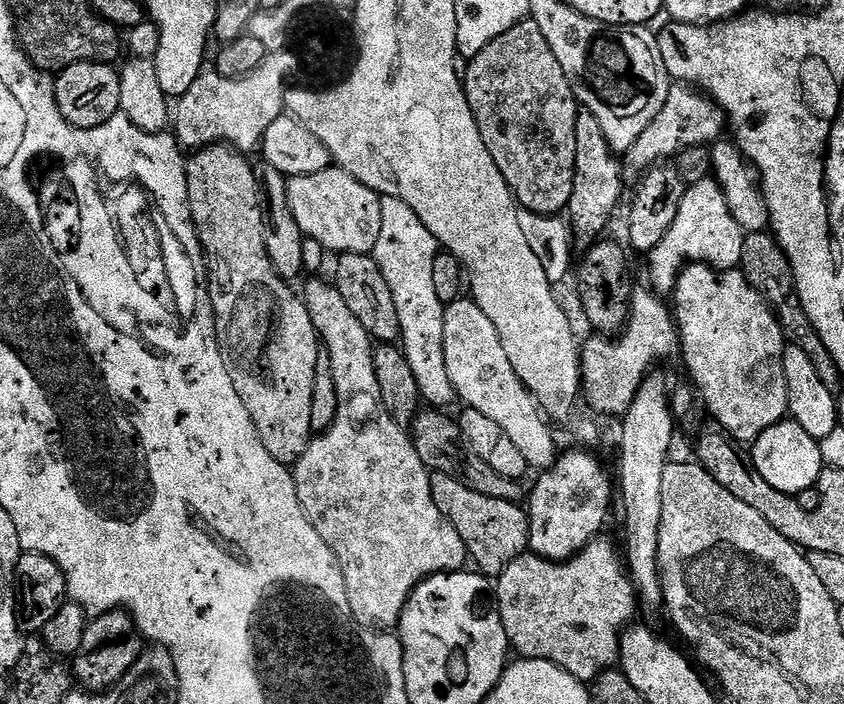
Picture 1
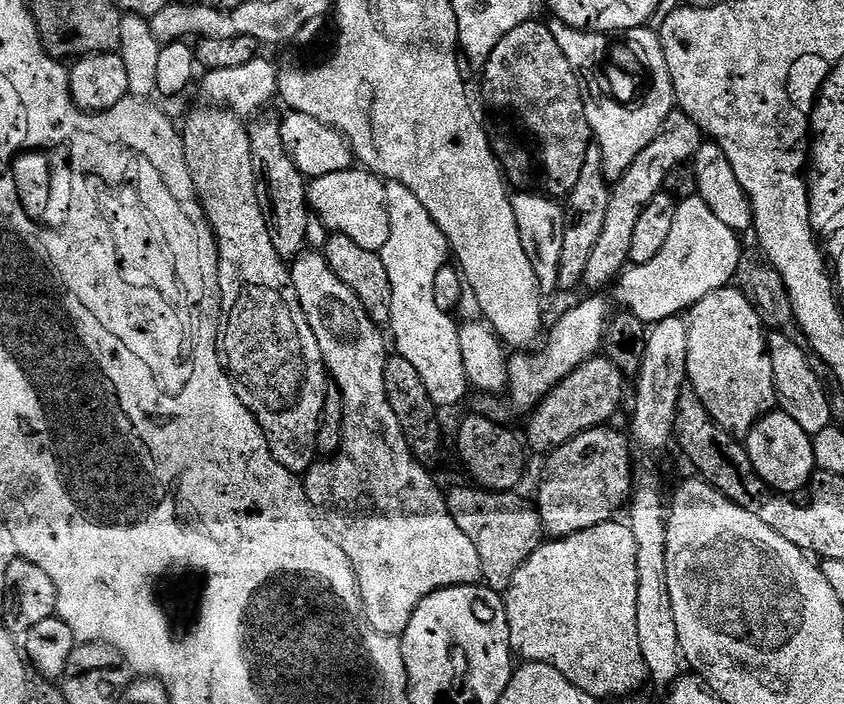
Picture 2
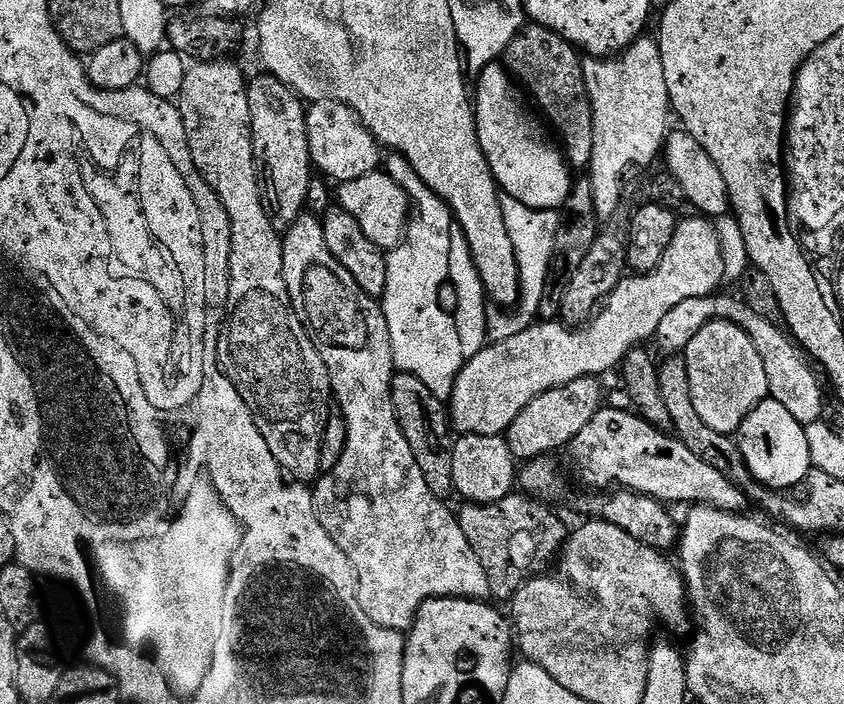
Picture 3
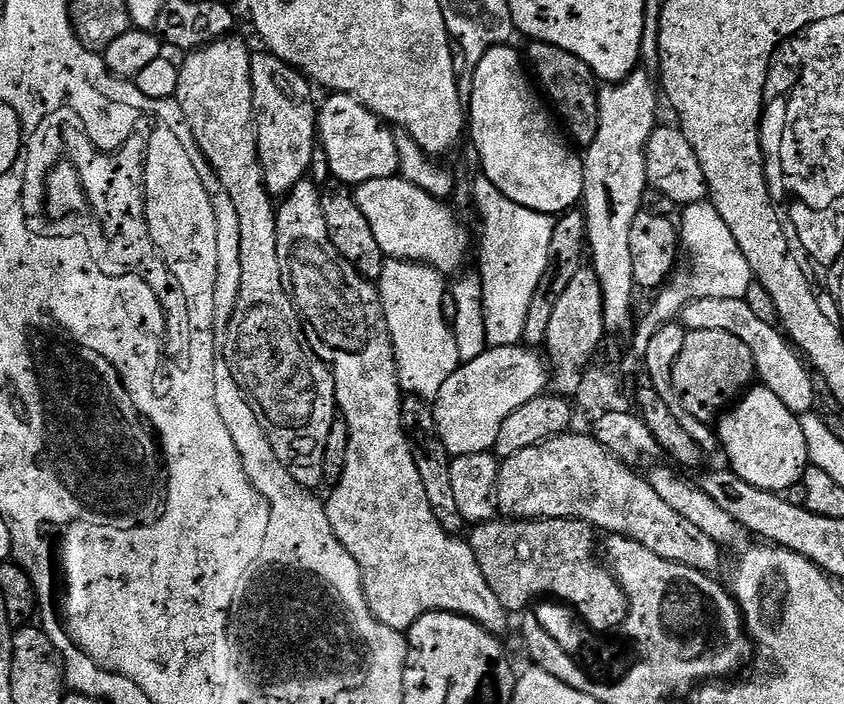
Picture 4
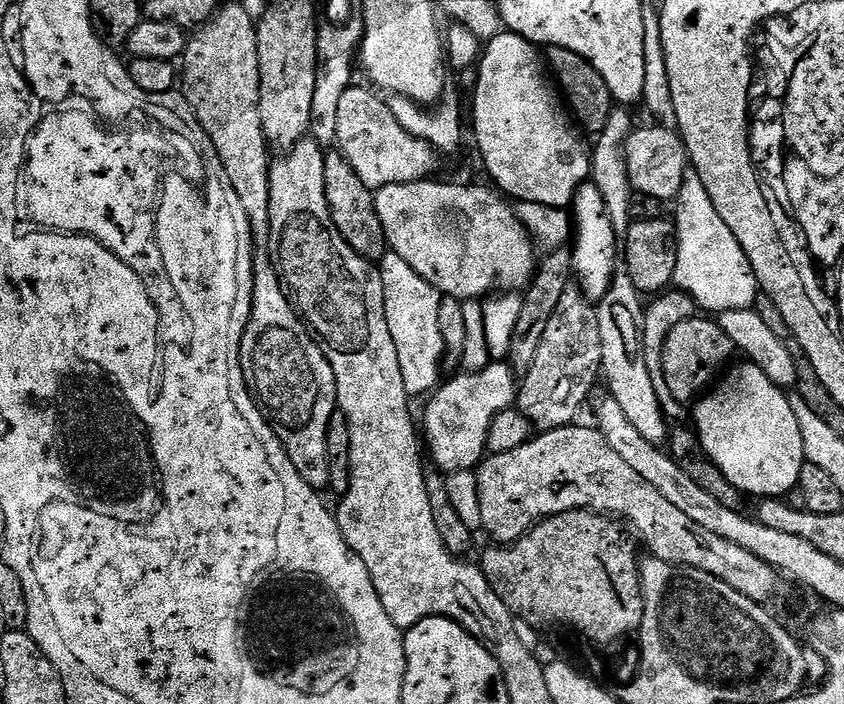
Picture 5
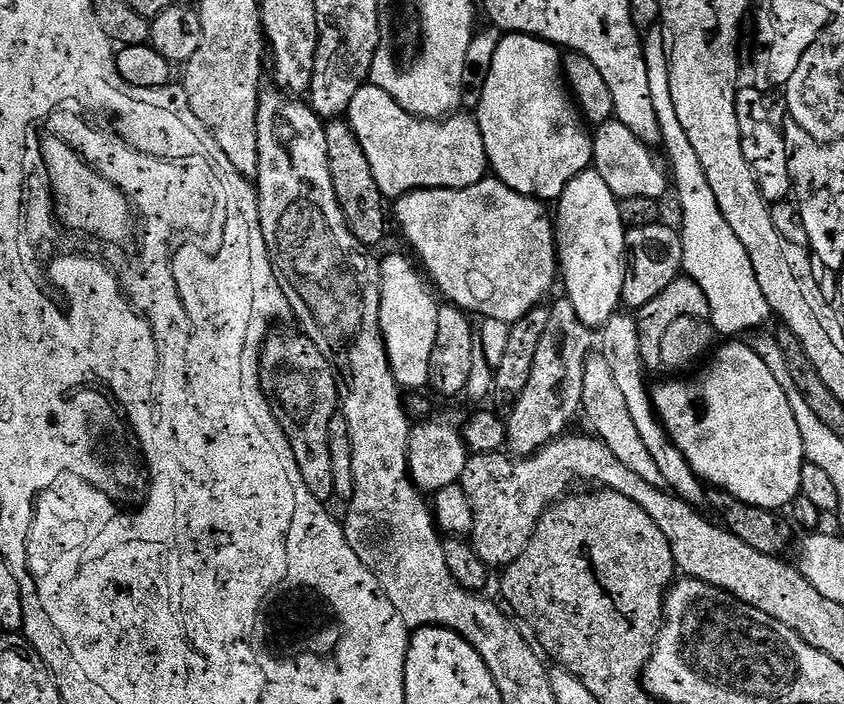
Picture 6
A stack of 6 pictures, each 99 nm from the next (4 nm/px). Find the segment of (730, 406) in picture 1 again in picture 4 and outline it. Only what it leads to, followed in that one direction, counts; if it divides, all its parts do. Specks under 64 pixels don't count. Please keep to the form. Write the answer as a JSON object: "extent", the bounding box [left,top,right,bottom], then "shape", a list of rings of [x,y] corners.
{"extent":[674,330,756,424],"shape":[[[726,330],[688,332],[686,342],[682,342],[682,354],[678,354],[678,362],[674,364],[674,394],[678,394],[686,414],[698,418],[698,422],[703,424],[712,424],[725,409],[753,387],[756,379],[756,363],[754,354],[750,354],[750,346],[746,346],[742,338],[734,338],[734,334],[726,334]]]}

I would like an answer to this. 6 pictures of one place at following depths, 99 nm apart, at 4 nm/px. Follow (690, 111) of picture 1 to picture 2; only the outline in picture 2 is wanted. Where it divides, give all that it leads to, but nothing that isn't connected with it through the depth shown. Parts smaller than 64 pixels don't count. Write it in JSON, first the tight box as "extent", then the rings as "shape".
{"extent":[583,110,701,290],"shape":[[[673,110],[666,118],[662,130],[658,130],[654,142],[650,142],[650,146],[646,146],[646,150],[642,150],[638,158],[634,158],[634,163],[630,165],[630,170],[626,170],[624,177],[611,185],[606,226],[602,226],[602,234],[586,261],[583,283],[585,289],[604,290],[600,288],[606,287],[608,283],[611,285],[629,267],[630,241],[634,239],[634,225],[638,223],[642,210],[662,191],[664,179],[670,174],[670,170],[687,165],[695,157],[701,143],[700,127],[685,112]]]}

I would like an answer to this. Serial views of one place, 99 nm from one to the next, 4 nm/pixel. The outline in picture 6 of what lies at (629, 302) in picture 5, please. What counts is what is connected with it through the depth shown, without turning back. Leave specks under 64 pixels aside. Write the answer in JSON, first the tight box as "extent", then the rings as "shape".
{"extent":[602,314,706,505],"shape":[[[615,314],[602,327],[602,334],[604,334],[602,355],[606,358],[606,362],[610,362],[610,370],[614,373],[614,382],[623,397],[626,398],[626,407],[630,410],[630,418],[634,418],[634,427],[638,429],[638,438],[642,438],[646,451],[650,454],[650,458],[654,458],[654,463],[658,466],[659,473],[662,474],[664,488],[671,490],[676,497],[685,500],[687,504],[703,505],[706,500],[705,485],[698,479],[696,471],[688,465],[682,452],[674,446],[668,432],[660,423],[656,407],[652,404],[650,384],[644,381],[646,369],[638,350],[638,328],[635,315],[624,315],[628,316]]]}

